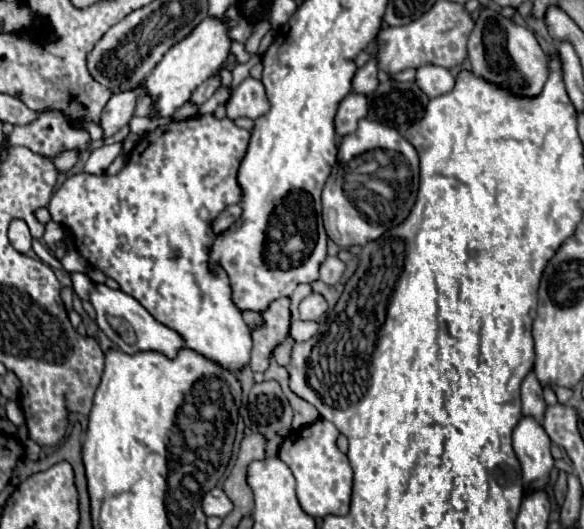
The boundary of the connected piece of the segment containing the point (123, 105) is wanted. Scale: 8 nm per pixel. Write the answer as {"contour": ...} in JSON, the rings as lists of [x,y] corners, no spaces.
{"contour":[[[139,86],[133,92],[119,92],[115,96],[111,96],[111,100],[107,102],[107,106],[103,108],[99,126],[103,130],[103,140],[111,138],[115,132],[119,132],[125,124],[129,124],[131,116],[133,116],[133,108],[135,108],[135,100],[137,96],[145,94],[143,86]]]}

